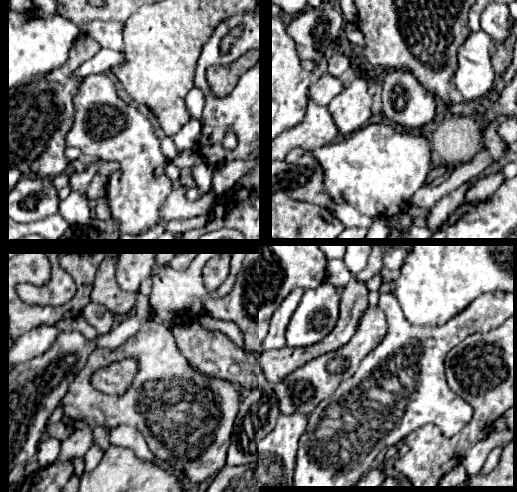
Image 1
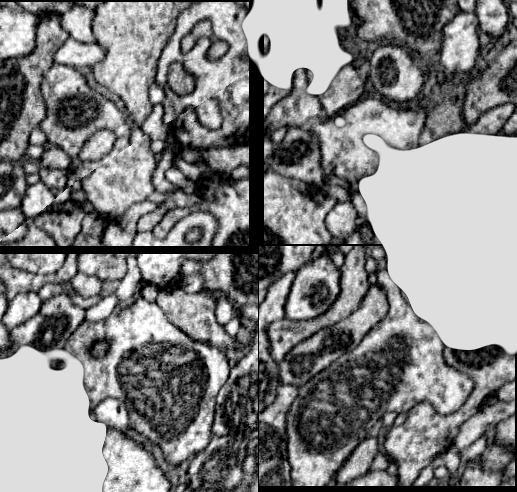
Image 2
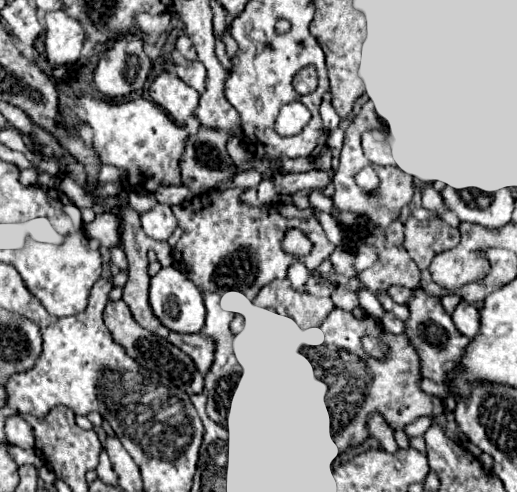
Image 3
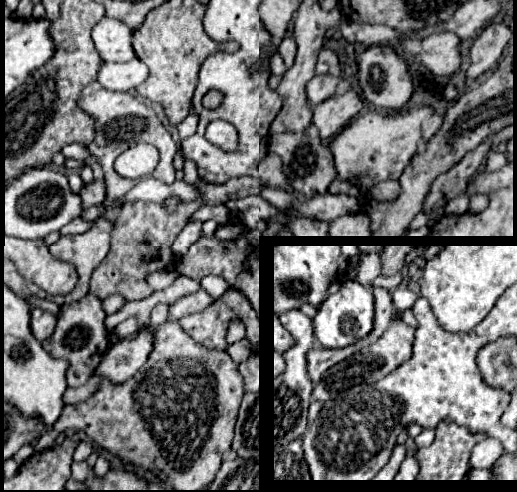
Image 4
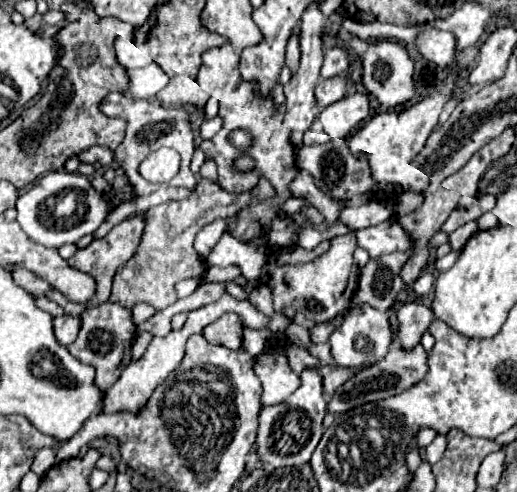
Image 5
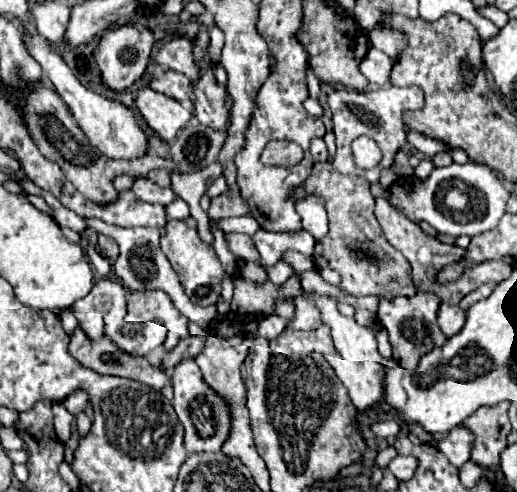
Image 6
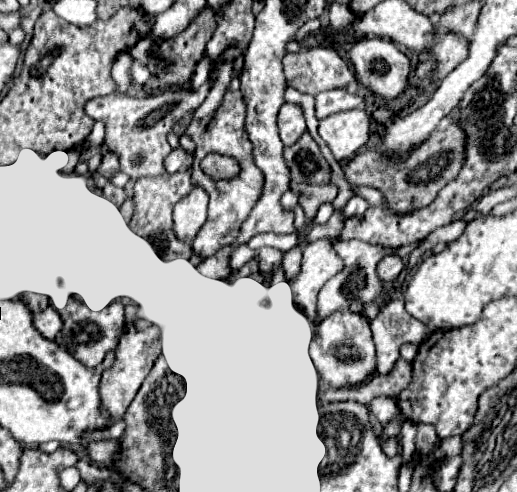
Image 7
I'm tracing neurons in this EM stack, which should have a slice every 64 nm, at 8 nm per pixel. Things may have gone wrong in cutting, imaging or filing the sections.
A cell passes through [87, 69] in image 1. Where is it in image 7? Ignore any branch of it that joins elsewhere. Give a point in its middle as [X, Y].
[140, 75]

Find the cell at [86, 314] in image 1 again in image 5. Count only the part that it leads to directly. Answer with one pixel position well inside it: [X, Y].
[143, 313]

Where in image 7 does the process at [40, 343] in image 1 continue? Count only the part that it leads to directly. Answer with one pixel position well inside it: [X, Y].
[48, 323]

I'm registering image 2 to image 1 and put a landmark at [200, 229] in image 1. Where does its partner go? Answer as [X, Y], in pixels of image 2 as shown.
[178, 208]

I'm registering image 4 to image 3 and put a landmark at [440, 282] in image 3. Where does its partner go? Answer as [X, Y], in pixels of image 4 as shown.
[67, 290]

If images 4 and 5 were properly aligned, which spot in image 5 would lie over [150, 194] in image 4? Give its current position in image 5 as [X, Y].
[170, 200]

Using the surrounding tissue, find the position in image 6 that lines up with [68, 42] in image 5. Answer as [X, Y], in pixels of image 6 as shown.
[463, 33]

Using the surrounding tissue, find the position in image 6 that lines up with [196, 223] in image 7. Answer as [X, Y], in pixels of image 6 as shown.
[304, 213]

